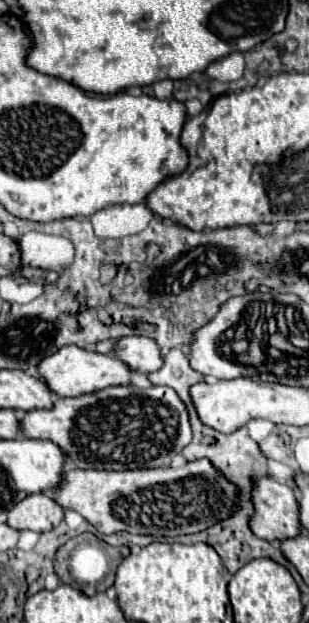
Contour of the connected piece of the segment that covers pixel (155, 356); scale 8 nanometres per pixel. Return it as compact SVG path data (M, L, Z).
M132 335L132 337L122 337L116 343L114 355L122 359L124 363L130 365L134 371L158 371L162 367L162 351L158 343L150 337L142 335Z

